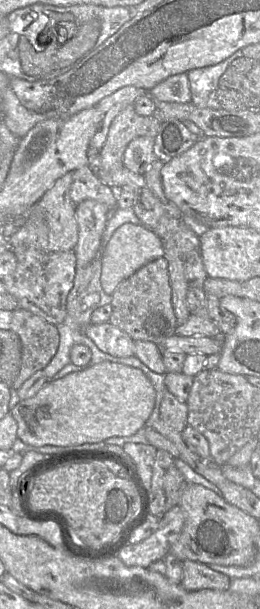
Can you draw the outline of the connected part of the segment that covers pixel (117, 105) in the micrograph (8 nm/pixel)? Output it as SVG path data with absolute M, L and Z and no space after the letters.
M125 86L114 93L104 97L97 105L99 110L99 126L92 137L90 147L101 150L116 116L127 106L134 102L144 93L143 89L134 86Z

